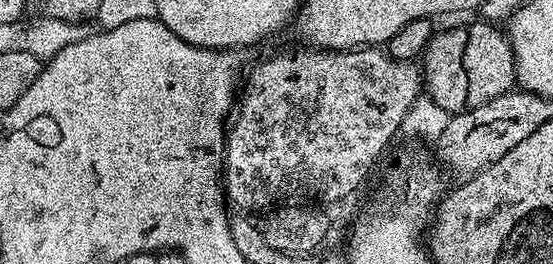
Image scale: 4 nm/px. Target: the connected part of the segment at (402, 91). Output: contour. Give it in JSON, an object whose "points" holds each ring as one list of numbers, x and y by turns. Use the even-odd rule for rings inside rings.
{"points":[[305,46,297,48,294,52,277,52,266,60,261,60,249,72,245,80,245,89,240,89,239,103,235,108,235,115,227,128,225,137,225,166,223,169,223,188,228,199,238,204,238,209,265,208,269,210,278,202,289,202,292,196,309,195,313,200,322,200,325,204,333,204,336,200,345,200,365,179,369,171,377,164,377,159,385,152,385,147,401,131,401,123,423,92,423,72,412,60,396,60,389,56,388,51,381,46,366,46,363,48,346,48,334,50,331,48,315,48]]}

